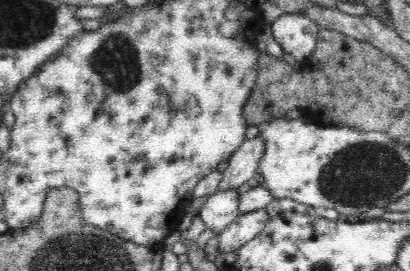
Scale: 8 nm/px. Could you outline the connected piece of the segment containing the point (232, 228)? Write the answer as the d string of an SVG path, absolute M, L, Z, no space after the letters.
M266 209L240 213L224 230L218 234L218 246L221 252L234 252L249 240L256 238L268 222Z

